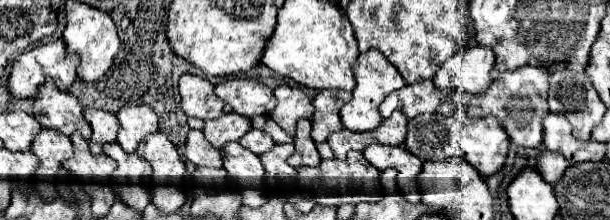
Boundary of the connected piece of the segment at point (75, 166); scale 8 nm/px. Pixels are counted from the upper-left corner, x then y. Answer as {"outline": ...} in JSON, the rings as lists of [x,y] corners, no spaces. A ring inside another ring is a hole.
{"outline":[[[73,132],[71,136],[73,148],[75,148],[75,156],[63,162],[63,168],[67,168],[71,174],[81,176],[81,178],[97,178],[97,180],[105,180],[113,176],[115,164],[113,160],[109,160],[109,156],[99,154],[93,156],[89,152],[87,140],[83,140],[83,136],[79,132]]]}

